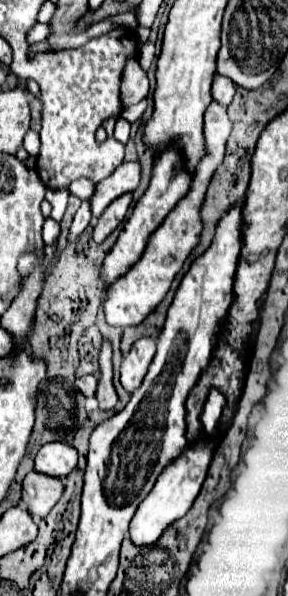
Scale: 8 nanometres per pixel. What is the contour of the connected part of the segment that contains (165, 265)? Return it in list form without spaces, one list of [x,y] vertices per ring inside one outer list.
[[[212,102],[204,114],[204,136],[206,136],[206,150],[208,154],[200,160],[192,186],[188,194],[176,204],[176,208],[166,216],[166,220],[160,224],[160,228],[150,236],[148,246],[142,254],[142,258],[130,268],[130,272],[122,278],[118,278],[108,292],[108,298],[104,302],[104,312],[106,320],[112,326],[138,326],[150,312],[156,310],[156,306],[164,300],[166,292],[170,290],[170,284],[190,252],[198,246],[200,242],[200,232],[202,232],[202,220],[200,220],[200,208],[202,208],[202,198],[206,196],[210,178],[214,176],[214,170],[222,164],[224,152],[226,152],[226,142],[232,130],[232,122],[226,114],[226,108],[220,106],[218,102]]]

